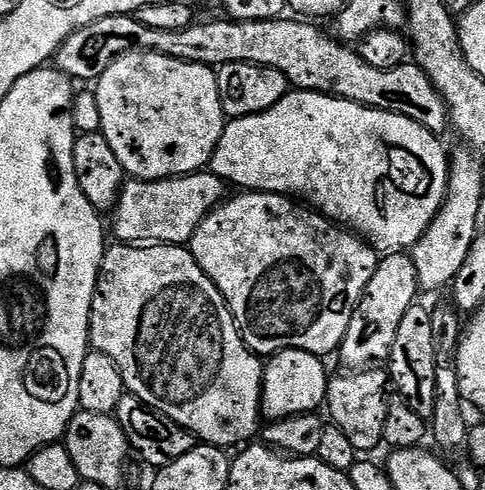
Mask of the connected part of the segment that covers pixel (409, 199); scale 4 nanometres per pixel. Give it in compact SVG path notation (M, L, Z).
M290 90L284 98L280 98L280 102L276 102L276 106L272 106L268 110L264 110L260 114L252 114L251 116L235 116L227 123L224 134L220 134L220 142L216 146L216 150L212 154L210 163L208 165L209 171L213 172L215 176L219 176L223 182L227 185L233 186L235 189L245 190L247 192L271 192L277 196L288 196L295 201L301 202L303 205L309 206L315 212L321 212L323 216L328 220L333 220L335 224L347 229L353 230L361 239L365 240L375 252L379 254L402 254L407 250L413 249L414 243L424 234L424 230L428 230L428 226L432 222L432 218L436 218L436 214L440 210L440 206L444 202L446 197L446 183L450 177L450 160L448 159L448 152L442 149L442 144L437 135L427 130L424 126L420 126L416 122L412 122L412 118L404 118L400 114L392 114L391 112L385 112L384 110L376 110L375 108L366 108L363 104L357 104L351 100L342 100L339 96L326 96L322 92L303 92L301 90Z

